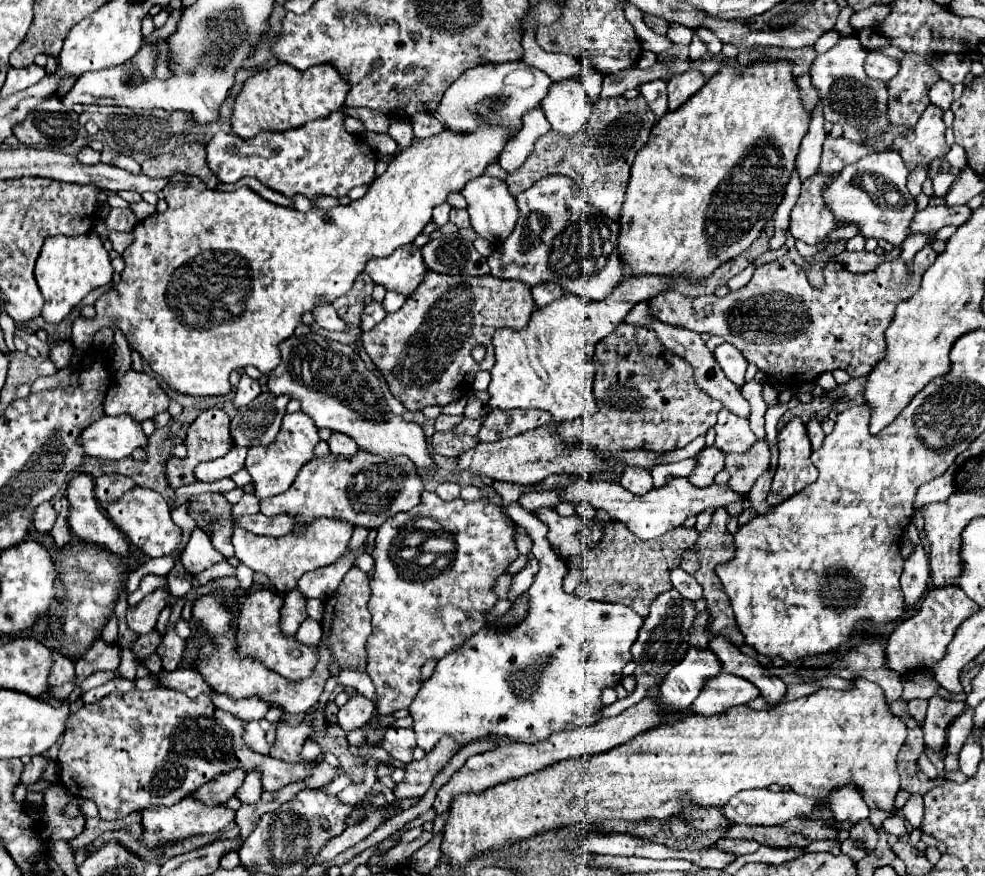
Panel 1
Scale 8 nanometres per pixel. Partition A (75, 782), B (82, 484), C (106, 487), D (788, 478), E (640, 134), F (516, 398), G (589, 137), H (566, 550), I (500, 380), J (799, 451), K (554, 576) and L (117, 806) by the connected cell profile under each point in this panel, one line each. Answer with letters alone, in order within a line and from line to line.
A L
B
C
D J
E G
F I
H
K

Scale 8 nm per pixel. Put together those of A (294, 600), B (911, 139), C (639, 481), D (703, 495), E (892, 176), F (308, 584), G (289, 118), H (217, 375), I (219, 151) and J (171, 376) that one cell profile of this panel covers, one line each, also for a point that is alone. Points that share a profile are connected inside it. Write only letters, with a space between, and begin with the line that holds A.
A
B
C
D
E
F
G
H J
I

